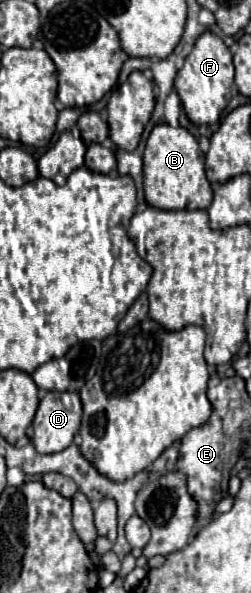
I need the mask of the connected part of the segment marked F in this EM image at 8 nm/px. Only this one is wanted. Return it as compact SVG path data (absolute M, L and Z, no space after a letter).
M205 31L193 45L193 51L187 55L183 69L175 77L175 89L179 93L181 105L187 119L193 125L213 125L221 119L223 109L231 99L233 87L233 59L227 45L211 31Z

